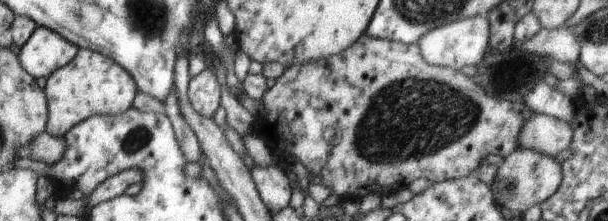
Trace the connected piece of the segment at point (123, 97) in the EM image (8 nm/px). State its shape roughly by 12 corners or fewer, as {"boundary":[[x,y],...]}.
{"boundary":[[80,48],[47,76],[46,132],[124,114],[134,78]]}

